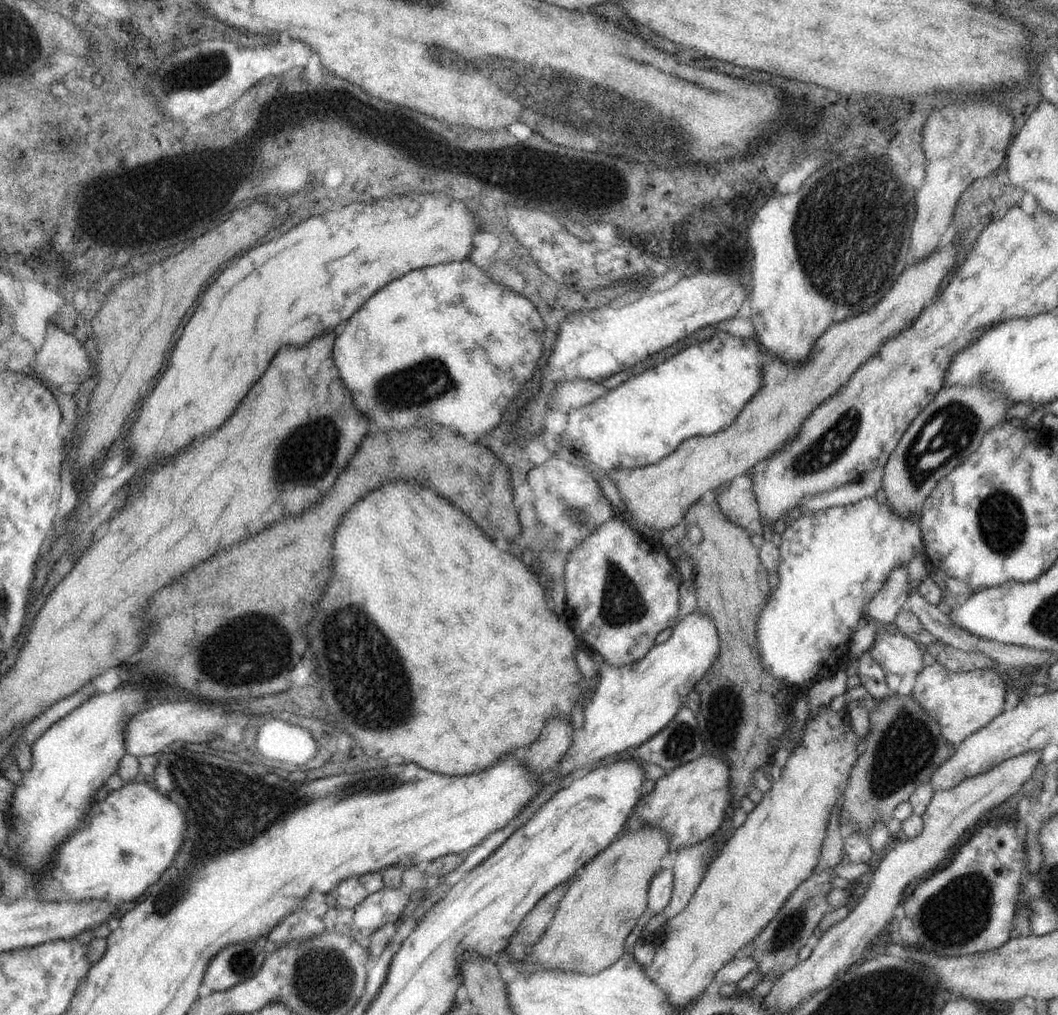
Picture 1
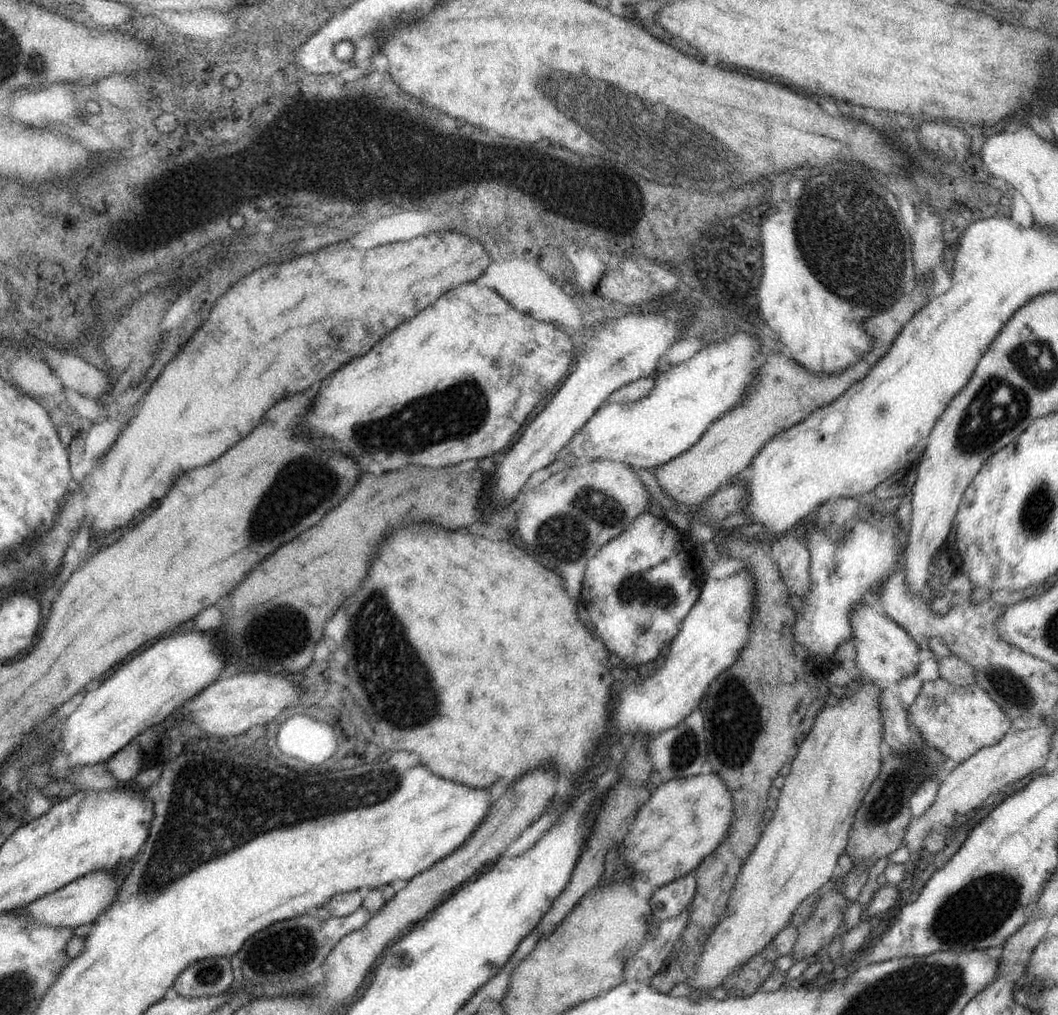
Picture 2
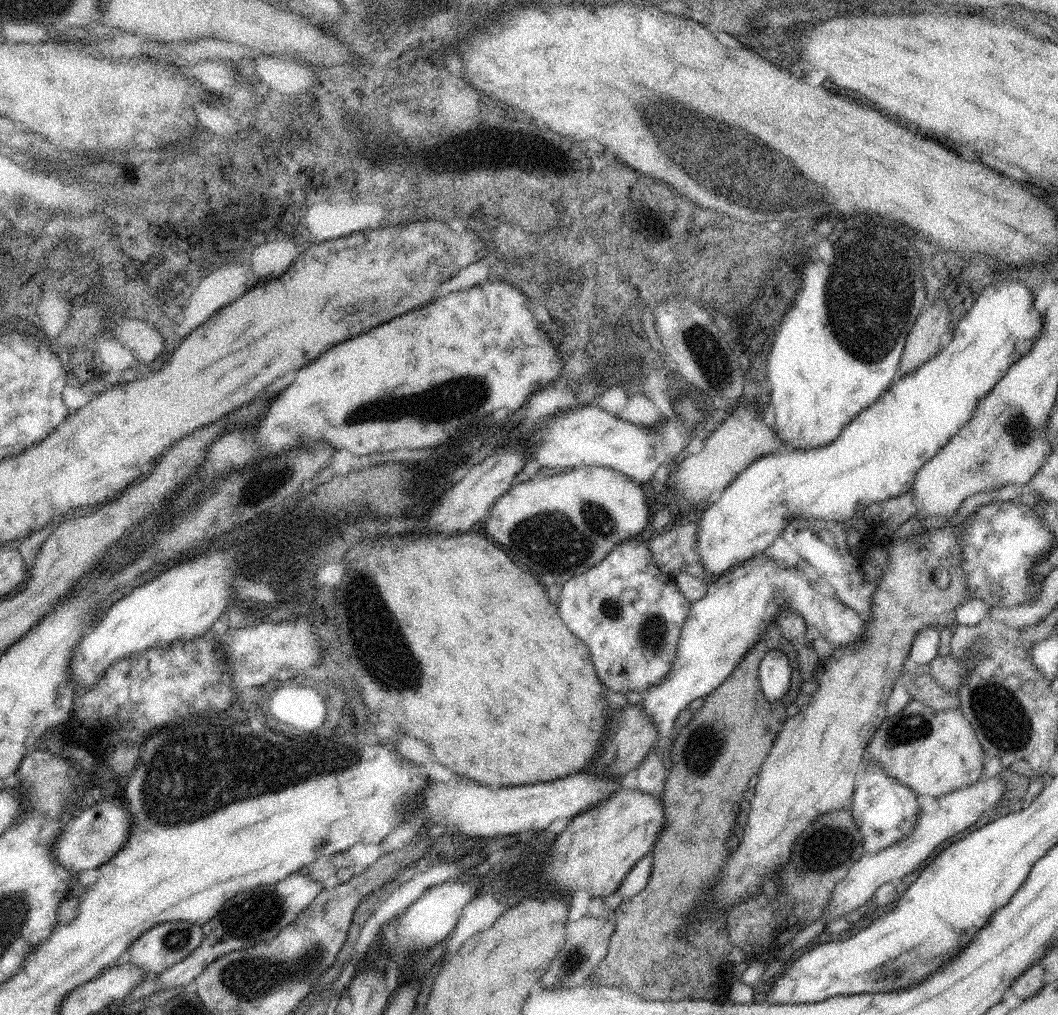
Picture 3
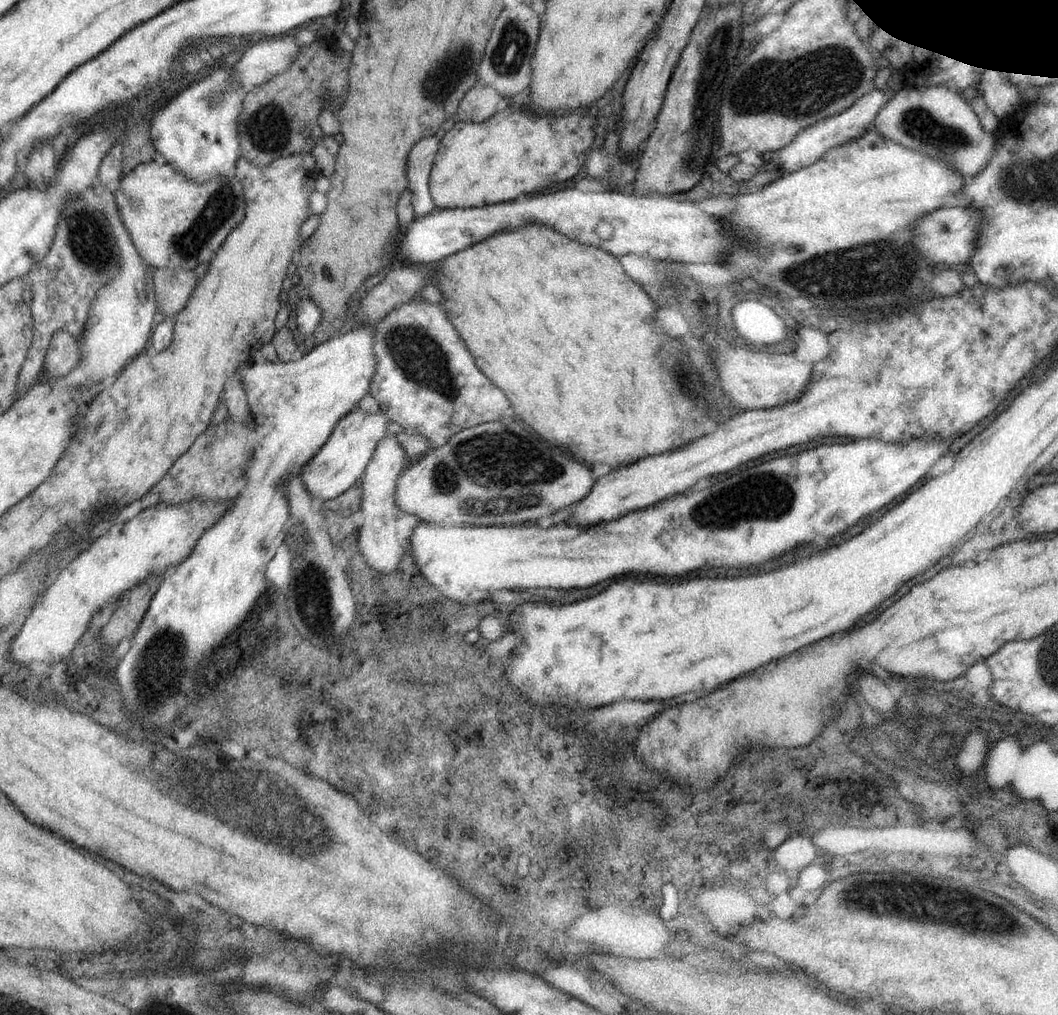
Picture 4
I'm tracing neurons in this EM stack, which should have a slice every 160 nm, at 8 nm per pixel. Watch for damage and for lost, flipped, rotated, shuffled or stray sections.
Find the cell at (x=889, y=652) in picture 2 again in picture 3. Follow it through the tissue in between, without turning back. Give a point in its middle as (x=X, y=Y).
(x=719, y=628)

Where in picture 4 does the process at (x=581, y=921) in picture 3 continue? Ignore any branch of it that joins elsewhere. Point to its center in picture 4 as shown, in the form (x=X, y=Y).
(x=506, y=64)

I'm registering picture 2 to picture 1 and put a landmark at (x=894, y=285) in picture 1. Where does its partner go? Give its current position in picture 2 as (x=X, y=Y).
(x=908, y=272)

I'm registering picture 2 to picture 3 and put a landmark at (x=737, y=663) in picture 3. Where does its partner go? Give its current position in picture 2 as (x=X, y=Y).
(x=755, y=642)

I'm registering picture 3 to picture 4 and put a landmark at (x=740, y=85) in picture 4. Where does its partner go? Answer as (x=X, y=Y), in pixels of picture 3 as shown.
(x=332, y=961)

